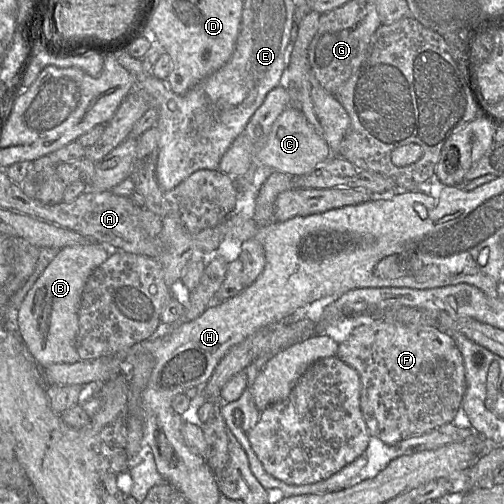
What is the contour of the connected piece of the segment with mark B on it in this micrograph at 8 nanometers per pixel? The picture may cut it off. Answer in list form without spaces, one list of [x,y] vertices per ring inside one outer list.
[[[98,242],[64,247],[57,252],[25,295],[17,311],[16,332],[27,350],[43,367],[51,364],[75,363],[80,360],[75,348],[75,338],[78,331],[78,309],[85,283],[90,274],[117,250],[111,244]]]

